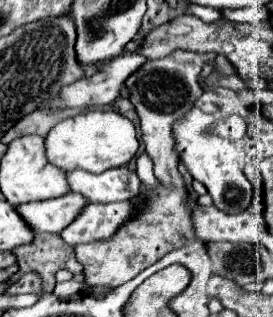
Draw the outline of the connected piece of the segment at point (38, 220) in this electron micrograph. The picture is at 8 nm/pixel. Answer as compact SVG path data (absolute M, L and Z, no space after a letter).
M70 192L52 200L20 204L16 206L16 212L34 232L58 234L80 214L84 204L84 196Z

